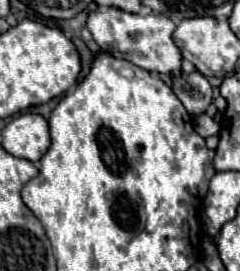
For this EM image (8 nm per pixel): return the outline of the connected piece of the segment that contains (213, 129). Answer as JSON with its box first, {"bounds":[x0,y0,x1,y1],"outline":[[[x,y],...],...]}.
{"bounds":[195,113,219,137],"outline":[[[205,113],[195,119],[195,129],[197,129],[197,133],[201,137],[209,137],[209,135],[217,135],[219,133],[219,125]]]}

